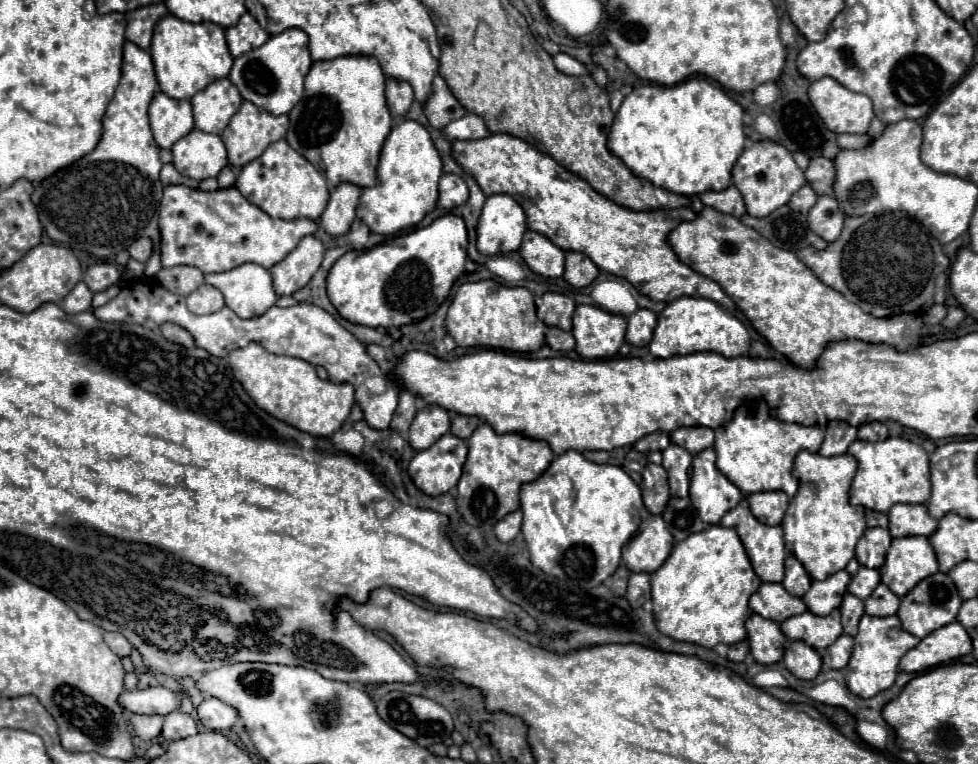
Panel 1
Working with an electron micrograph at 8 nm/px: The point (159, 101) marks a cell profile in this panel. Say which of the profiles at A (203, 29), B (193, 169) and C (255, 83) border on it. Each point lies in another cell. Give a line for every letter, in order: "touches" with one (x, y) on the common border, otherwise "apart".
A: touches (171, 97)
B: touches (181, 137)
C: apart

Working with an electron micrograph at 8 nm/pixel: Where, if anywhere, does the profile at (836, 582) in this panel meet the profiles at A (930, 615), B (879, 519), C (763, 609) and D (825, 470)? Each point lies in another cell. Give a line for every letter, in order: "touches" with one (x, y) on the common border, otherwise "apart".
A: apart
B: apart
C: touches (804, 603)
D: touches (829, 575)

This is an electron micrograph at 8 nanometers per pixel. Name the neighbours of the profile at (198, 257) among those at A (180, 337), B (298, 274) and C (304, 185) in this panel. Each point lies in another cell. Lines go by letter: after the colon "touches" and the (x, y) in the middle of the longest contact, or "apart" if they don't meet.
A: apart
B: touches (292, 250)
C: touches (269, 214)

